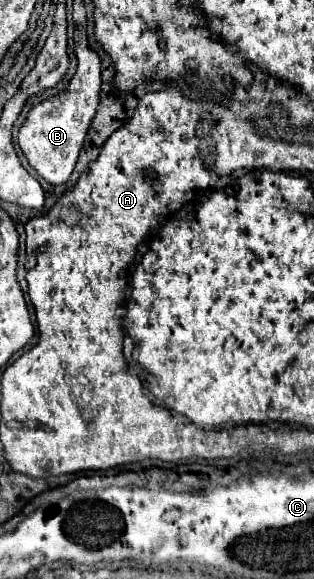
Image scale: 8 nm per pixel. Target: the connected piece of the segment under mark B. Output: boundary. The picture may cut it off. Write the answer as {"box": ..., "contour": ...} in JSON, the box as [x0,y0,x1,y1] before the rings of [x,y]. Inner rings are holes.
{"box":[18,21,100,185],"contour":[[[76,21],[76,55],[78,55],[78,69],[70,81],[70,87],[60,95],[32,107],[26,123],[18,133],[18,143],[28,159],[28,163],[52,185],[62,185],[68,181],[76,159],[82,151],[86,133],[92,125],[100,103],[100,55],[88,47],[86,39],[86,21]]]}

